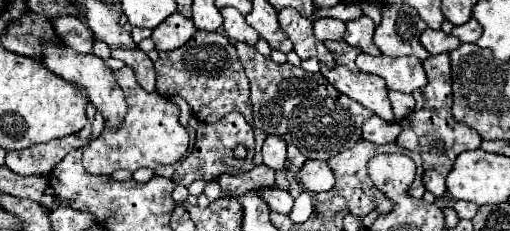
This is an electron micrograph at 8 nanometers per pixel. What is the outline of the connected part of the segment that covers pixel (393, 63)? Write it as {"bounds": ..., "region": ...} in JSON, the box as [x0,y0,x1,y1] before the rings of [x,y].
{"bounds":[356,52,428,94],"region":[[[362,52],[356,58],[356,64],[362,72],[384,78],[388,90],[398,90],[398,92],[410,94],[418,88],[424,88],[424,84],[428,82],[422,62],[416,56],[390,58],[390,56],[368,56]]]}

